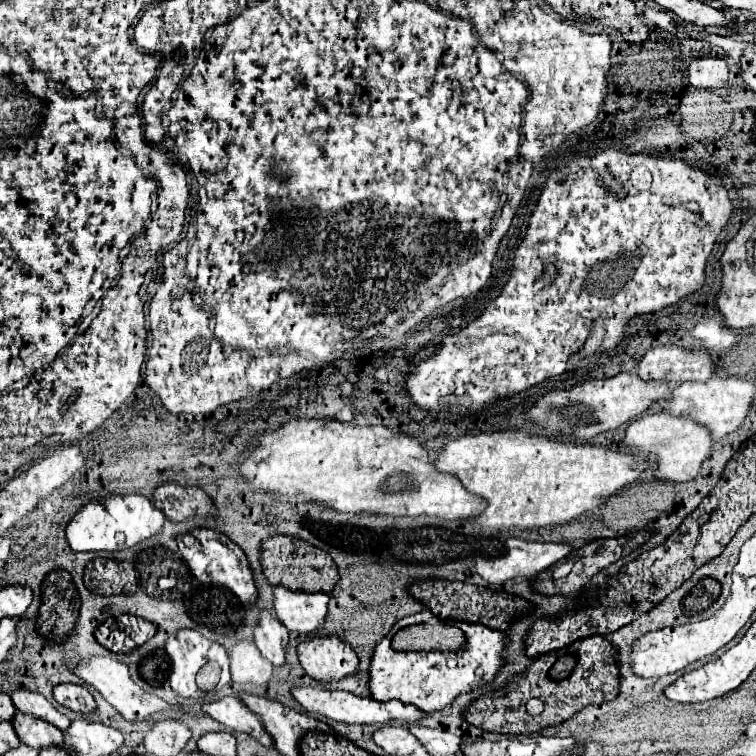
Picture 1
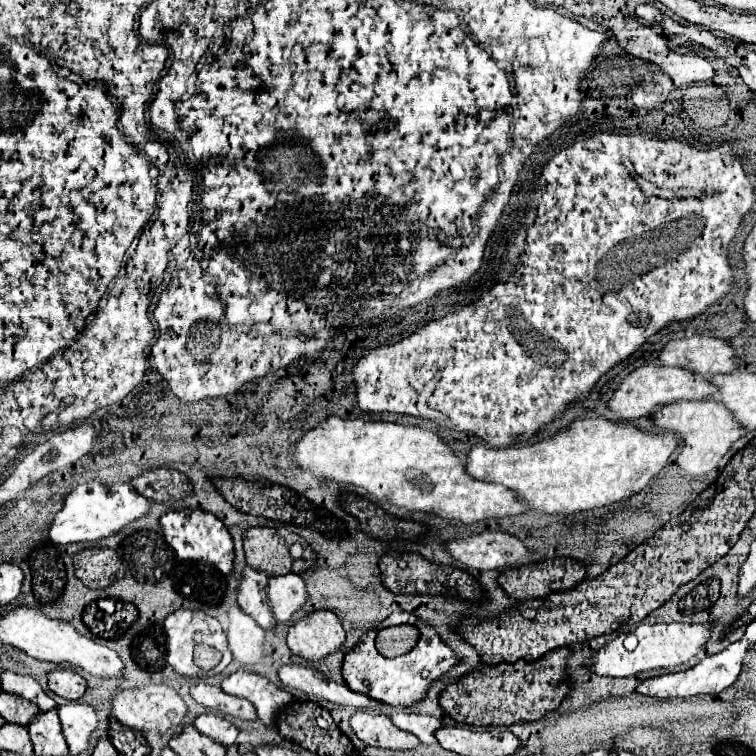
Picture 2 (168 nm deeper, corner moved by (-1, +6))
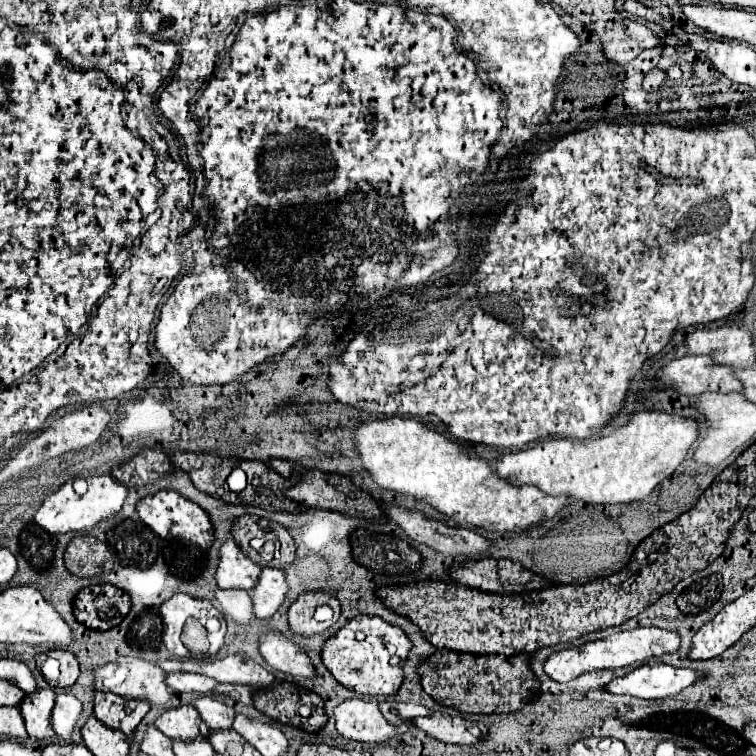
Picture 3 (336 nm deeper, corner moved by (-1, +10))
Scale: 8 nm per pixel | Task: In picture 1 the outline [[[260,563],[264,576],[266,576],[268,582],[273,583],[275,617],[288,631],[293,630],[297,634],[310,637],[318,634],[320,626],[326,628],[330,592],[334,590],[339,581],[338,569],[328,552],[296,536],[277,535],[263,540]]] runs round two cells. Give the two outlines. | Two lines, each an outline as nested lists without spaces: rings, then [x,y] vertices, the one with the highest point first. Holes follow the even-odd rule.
[[[277,535],[264,539],[261,544],[260,563],[264,576],[266,576],[268,582],[273,583],[273,587],[283,586],[292,591],[321,592],[330,595],[330,592],[334,590],[339,581],[338,569],[332,556],[321,548],[317,548],[313,544],[305,542],[305,540],[301,540],[301,538],[296,536]]]
[[[274,587],[275,617],[287,628],[304,636],[316,636],[320,626],[326,628],[330,595],[292,591]]]

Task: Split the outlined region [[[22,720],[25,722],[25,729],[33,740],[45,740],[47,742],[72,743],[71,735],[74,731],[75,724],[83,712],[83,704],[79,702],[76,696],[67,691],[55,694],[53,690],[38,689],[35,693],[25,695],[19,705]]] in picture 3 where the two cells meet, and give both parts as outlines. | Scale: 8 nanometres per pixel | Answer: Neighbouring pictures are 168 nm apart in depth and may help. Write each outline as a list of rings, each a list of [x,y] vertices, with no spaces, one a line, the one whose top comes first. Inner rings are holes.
[[[47,688],[47,690],[38,689],[35,693],[25,695],[25,699],[22,699],[19,710],[31,739],[57,742],[57,734],[51,725],[55,698],[55,692]]]
[[[67,691],[56,694],[51,725],[53,725],[53,731],[57,734],[59,742],[72,743],[71,735],[81,712],[83,712],[83,704],[76,696],[72,696]]]

